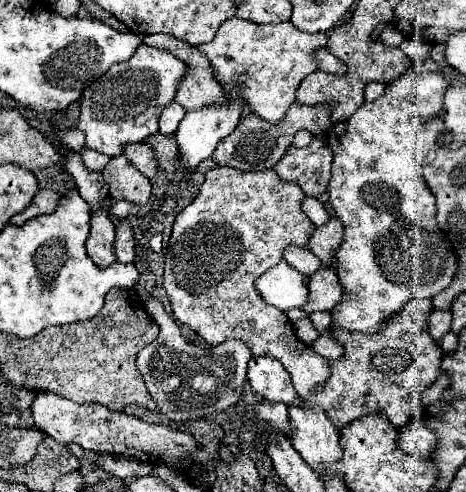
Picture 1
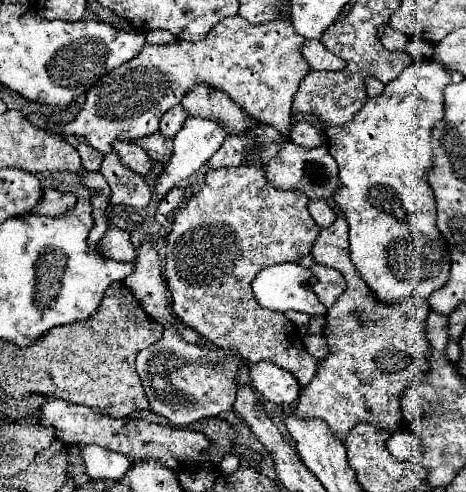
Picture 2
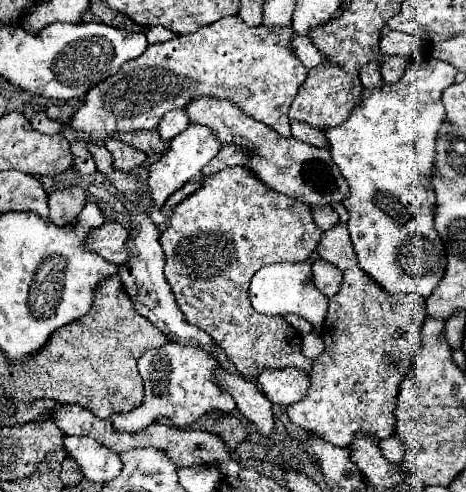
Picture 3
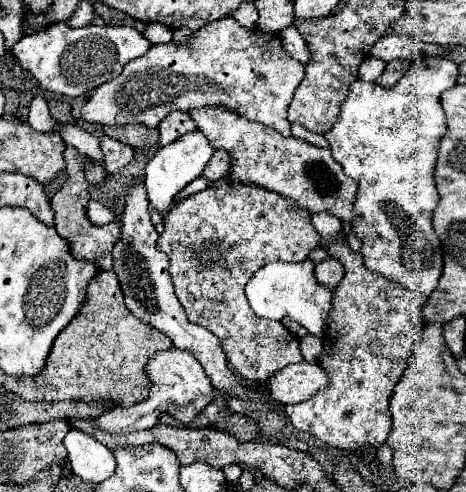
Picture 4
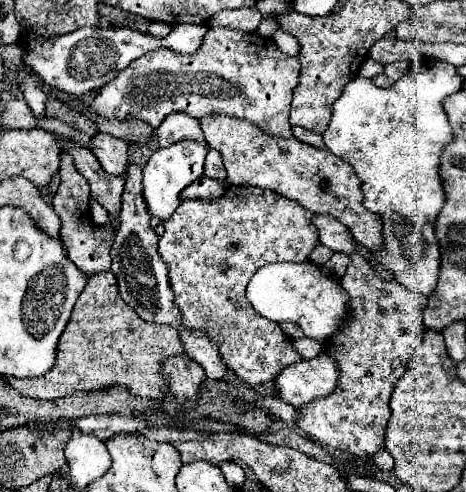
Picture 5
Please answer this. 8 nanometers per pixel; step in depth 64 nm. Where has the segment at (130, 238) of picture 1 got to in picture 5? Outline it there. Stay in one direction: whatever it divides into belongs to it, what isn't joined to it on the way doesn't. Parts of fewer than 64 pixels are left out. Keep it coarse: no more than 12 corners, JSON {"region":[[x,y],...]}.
{"region":[[60,158],[54,212],[68,258],[86,274],[110,270],[112,228],[90,218],[90,188]]}

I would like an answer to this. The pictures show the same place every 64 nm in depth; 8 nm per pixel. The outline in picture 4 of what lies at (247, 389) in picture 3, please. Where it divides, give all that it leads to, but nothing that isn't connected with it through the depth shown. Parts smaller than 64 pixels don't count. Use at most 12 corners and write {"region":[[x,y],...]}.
{"region":[[144,180],[124,200],[112,258],[126,308],[244,400],[220,340],[188,322],[156,248]]}

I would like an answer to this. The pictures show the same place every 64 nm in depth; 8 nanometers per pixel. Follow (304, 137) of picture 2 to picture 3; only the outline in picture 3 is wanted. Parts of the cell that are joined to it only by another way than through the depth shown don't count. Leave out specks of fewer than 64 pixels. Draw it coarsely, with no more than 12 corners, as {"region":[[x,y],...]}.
{"region":[[292,122],[292,136],[328,148],[326,136],[304,122]]}

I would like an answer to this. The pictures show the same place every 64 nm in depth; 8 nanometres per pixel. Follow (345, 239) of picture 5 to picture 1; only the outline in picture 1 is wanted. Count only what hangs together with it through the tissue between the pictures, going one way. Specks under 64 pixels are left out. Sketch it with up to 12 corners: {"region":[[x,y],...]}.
{"region":[[304,198],[302,210],[316,224],[330,220],[318,198]]}

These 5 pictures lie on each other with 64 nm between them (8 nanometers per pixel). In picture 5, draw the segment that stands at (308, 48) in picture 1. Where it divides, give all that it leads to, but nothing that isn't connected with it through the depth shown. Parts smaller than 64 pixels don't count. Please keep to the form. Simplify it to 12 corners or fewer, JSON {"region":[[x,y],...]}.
{"region":[[210,28],[204,48],[134,60],[90,108],[158,128],[246,120],[290,138],[300,62]]}

